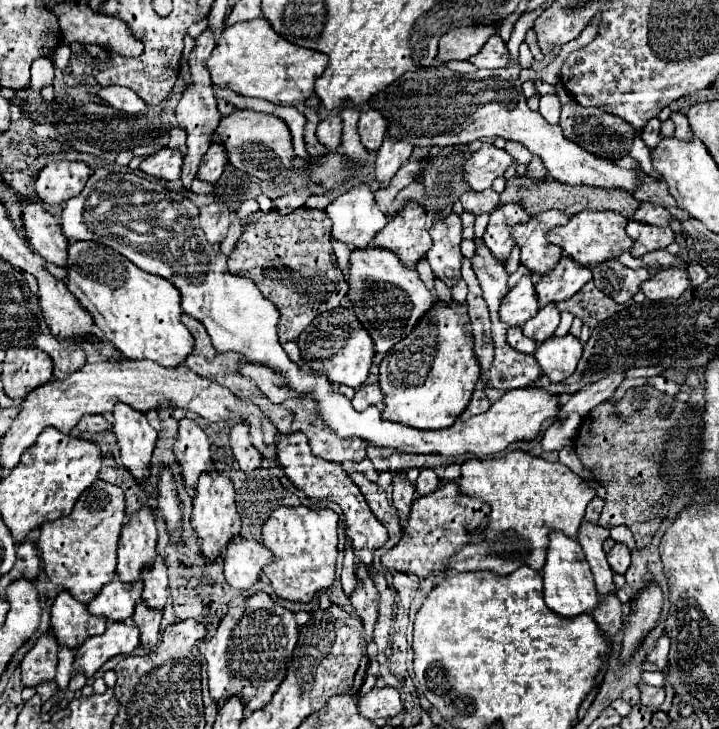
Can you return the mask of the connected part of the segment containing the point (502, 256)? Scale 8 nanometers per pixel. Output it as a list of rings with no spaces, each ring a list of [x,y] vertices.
[[[506,204],[506,206],[498,206],[488,222],[488,228],[482,236],[486,248],[492,252],[492,256],[498,262],[504,262],[512,248],[514,248],[514,240],[510,236],[510,228],[514,224],[524,224],[530,216],[522,210],[522,206],[518,204]]]

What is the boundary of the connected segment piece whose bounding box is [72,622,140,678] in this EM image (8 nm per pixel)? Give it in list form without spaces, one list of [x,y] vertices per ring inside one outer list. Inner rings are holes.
[[[112,622],[112,624],[106,628],[106,632],[104,632],[102,636],[90,636],[90,638],[86,638],[84,644],[76,650],[72,676],[78,674],[78,672],[82,672],[86,678],[94,676],[94,674],[102,668],[102,664],[104,664],[106,660],[110,660],[112,656],[118,656],[118,654],[130,654],[130,652],[138,646],[138,642],[140,642],[140,632],[138,632],[138,628],[136,628],[134,624]]]

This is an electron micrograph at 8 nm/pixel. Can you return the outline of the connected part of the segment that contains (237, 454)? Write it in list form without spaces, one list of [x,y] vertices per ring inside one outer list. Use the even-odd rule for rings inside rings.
[[[236,424],[230,432],[230,448],[234,452],[234,458],[240,464],[240,470],[244,472],[252,472],[256,468],[260,468],[262,464],[262,456],[260,452],[250,444],[248,440],[248,426],[246,424]]]

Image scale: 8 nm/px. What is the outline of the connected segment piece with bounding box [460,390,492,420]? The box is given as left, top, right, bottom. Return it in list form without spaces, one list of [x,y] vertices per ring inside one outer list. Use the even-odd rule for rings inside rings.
[[[476,390],[476,392],[472,394],[472,400],[470,400],[468,408],[462,412],[460,418],[462,418],[462,420],[468,420],[470,416],[476,416],[476,414],[486,412],[490,406],[492,406],[492,402],[486,398],[486,394],[484,394],[482,390]]]

